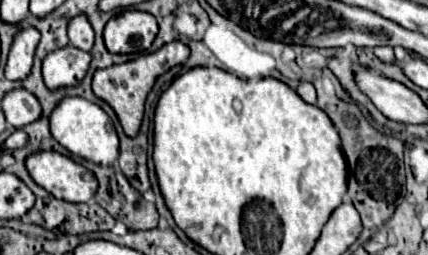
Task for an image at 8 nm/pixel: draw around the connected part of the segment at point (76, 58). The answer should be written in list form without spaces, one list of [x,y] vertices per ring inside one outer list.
[[[75,46],[53,50],[43,58],[43,78],[47,88],[55,90],[61,86],[75,86],[87,74],[91,54]]]

